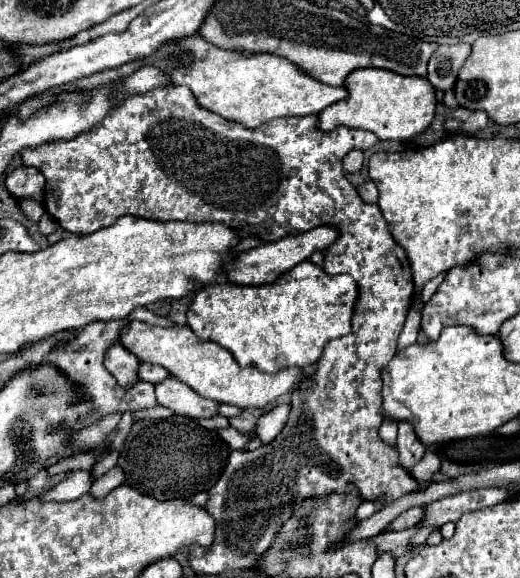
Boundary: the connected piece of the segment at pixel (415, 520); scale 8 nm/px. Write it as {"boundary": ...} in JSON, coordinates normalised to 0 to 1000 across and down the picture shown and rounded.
{"boundary":[[[815,875],[788,879],[788,882],[781,882],[777,889],[769,889],[765,896],[758,896],[758,900],[746,907],[742,920],[746,920],[746,917],[777,917],[777,913],[792,913],[792,910],[808,907],[812,896],[815,896]]]}

